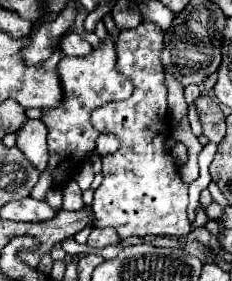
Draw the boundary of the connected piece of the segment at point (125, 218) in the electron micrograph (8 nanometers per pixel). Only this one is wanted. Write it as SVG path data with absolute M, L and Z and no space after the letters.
M143 21L135 29L121 31L117 39L117 69L127 75L135 91L129 99L107 103L91 115L93 125L101 133L115 133L121 141L119 151L103 157L103 183L95 191L93 199L93 215L97 227L113 227L121 239L127 237L183 237L189 233L191 223L187 219L187 185L181 181L175 163L171 161L169 153L163 151L165 133L169 133L169 117L167 117L167 85L165 85L165 71L159 59L163 49L163 33L155 23Z

